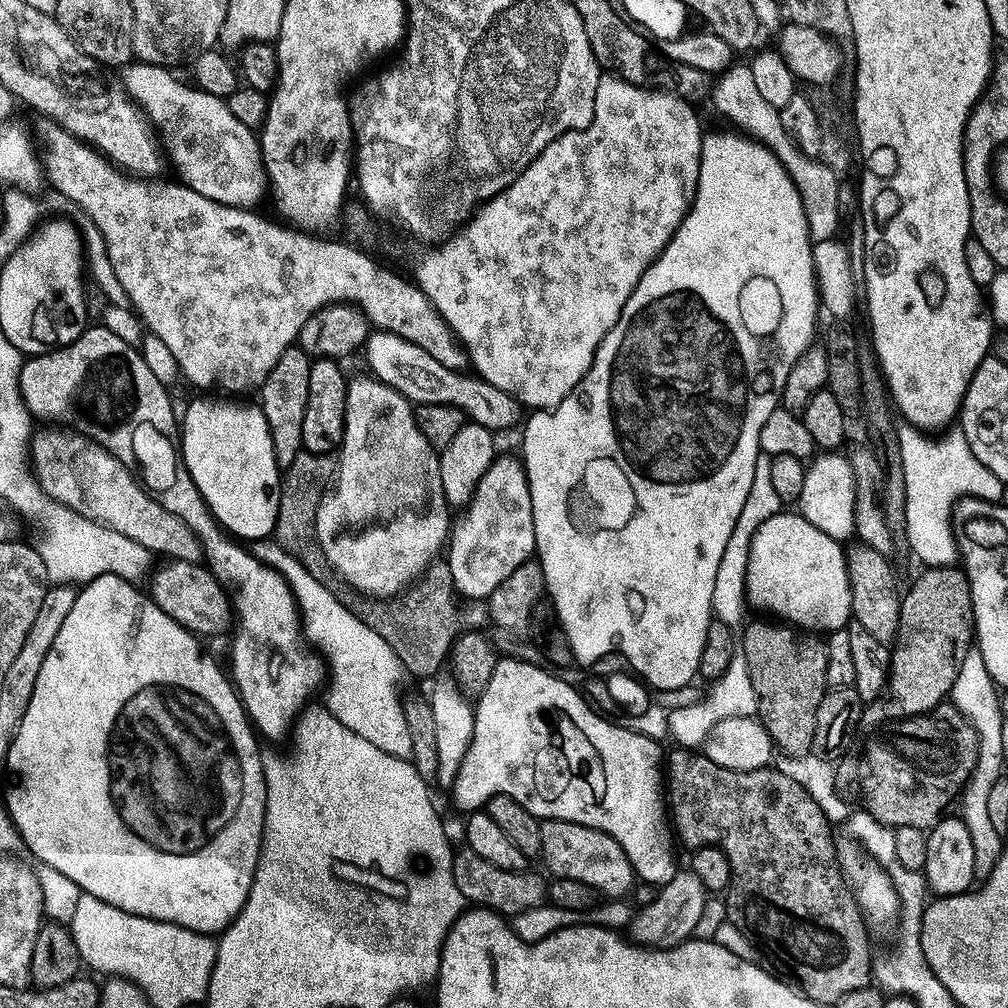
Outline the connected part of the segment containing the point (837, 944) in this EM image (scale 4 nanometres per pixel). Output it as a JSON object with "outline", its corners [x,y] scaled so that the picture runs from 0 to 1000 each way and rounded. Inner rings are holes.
{"outline":[[[674,740],[668,741],[668,743],[668,746],[664,750],[662,747],[661,750],[661,798],[665,803],[665,813],[669,818],[669,825],[674,836],[676,833],[683,840],[683,843],[715,841],[720,847],[720,851],[724,851],[726,870],[720,886],[720,892],[722,892],[720,913],[736,927],[742,929],[742,932],[750,938],[757,947],[759,944],[767,952],[764,960],[773,971],[789,980],[791,984],[796,985],[800,991],[808,993],[812,998],[817,998],[817,996],[828,998],[831,990],[835,990],[835,986],[839,986],[842,982],[851,982],[862,976],[867,968],[867,947],[865,948],[865,937],[861,934],[863,921],[857,912],[857,907],[850,896],[850,890],[847,888],[842,874],[838,872],[833,861],[829,858],[830,838],[827,833],[825,835],[823,814],[813,802],[812,796],[792,776],[788,776],[788,773],[780,771],[779,768],[774,768],[767,760],[743,766],[720,764],[716,760],[704,756],[704,752],[693,745]]]}

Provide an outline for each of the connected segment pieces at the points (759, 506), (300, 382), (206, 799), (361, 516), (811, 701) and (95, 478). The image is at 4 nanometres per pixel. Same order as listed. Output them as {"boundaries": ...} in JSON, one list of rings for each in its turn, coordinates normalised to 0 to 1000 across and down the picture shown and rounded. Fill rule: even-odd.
{"boundaries":[[[[755,450],[750,456],[748,462],[748,478],[744,478],[744,490],[740,490],[740,502],[736,502],[736,510],[732,510],[732,518],[728,522],[728,530],[724,530],[724,538],[720,538],[720,546],[716,546],[716,558],[712,558],[712,573],[708,573],[708,589],[706,590],[706,605],[709,614],[716,616],[723,621],[730,621],[730,618],[737,613],[738,607],[740,608],[740,584],[742,582],[742,551],[744,550],[744,538],[748,534],[748,530],[752,526],[752,522],[756,522],[756,518],[760,518],[760,514],[764,514],[769,508],[775,507],[776,501],[772,494],[772,489],[768,487],[768,481],[764,475],[764,458],[766,453]]],[[[297,343],[286,345],[272,359],[272,367],[264,375],[264,379],[256,387],[256,404],[262,408],[264,423],[268,427],[268,435],[272,442],[272,454],[279,465],[290,463],[292,454],[302,443],[300,438],[300,414],[304,412],[304,391],[308,391],[308,363],[310,357],[305,349]]],[[[106,567],[94,571],[76,586],[73,601],[69,609],[65,609],[65,617],[62,617],[62,625],[58,625],[58,633],[54,633],[54,641],[50,641],[46,657],[42,657],[42,665],[38,665],[38,677],[34,677],[30,700],[26,700],[26,708],[22,708],[18,728],[14,728],[14,736],[10,740],[6,766],[12,769],[12,779],[8,782],[6,801],[12,816],[20,825],[23,840],[29,841],[40,857],[49,857],[54,863],[65,867],[65,871],[72,873],[80,886],[97,891],[109,899],[117,899],[117,903],[125,903],[134,909],[169,915],[193,925],[217,927],[238,906],[248,887],[258,850],[258,837],[262,834],[264,780],[260,746],[254,743],[255,727],[229,674],[223,668],[221,671],[217,661],[198,644],[199,636],[191,628],[173,617],[173,613],[163,608],[150,591],[140,584],[139,588],[135,582],[132,576]],[[139,679],[167,681],[161,681],[159,685],[147,685],[139,683]],[[192,687],[202,687],[202,690],[210,694],[210,702],[214,702],[214,706],[208,706],[206,698],[192,698]]],[[[368,371],[357,373],[354,377],[346,376],[341,438],[335,445],[338,456],[335,456],[332,465],[333,481],[330,484],[328,481],[327,487],[321,491],[313,511],[313,533],[321,548],[331,544],[337,536],[355,534],[369,526],[385,524],[399,516],[403,510],[425,514],[425,510],[437,508],[437,500],[441,494],[436,460],[425,460],[425,456],[435,450],[423,450],[428,445],[423,442],[431,442],[430,438],[426,437],[415,420],[410,400],[399,390],[393,389]]],[[[763,616],[746,617],[739,623],[734,647],[744,665],[755,718],[765,729],[767,739],[781,750],[799,750],[805,747],[812,700],[821,684],[820,642],[807,628]]],[[[63,423],[41,425],[44,425],[41,429],[40,426],[33,428],[30,436],[30,463],[40,478],[41,486],[51,496],[57,496],[59,500],[63,500],[66,504],[72,504],[77,510],[97,520],[117,526],[119,530],[125,530],[125,534],[137,538],[156,553],[163,552],[159,554],[199,559],[200,545],[192,526],[188,526],[188,522],[185,522],[185,518],[181,518],[177,510],[169,510],[169,506],[165,506],[155,495],[148,492],[139,477],[116,452],[110,452],[100,440],[95,439],[81,429],[68,427]]]]}

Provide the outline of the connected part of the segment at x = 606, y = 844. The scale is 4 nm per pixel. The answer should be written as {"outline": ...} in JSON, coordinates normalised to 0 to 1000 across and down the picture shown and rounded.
{"outline":[[[537,813],[538,843],[536,849],[547,868],[554,872],[568,872],[580,876],[599,891],[619,891],[628,884],[629,866],[625,851],[605,827],[592,821],[561,813]]]}

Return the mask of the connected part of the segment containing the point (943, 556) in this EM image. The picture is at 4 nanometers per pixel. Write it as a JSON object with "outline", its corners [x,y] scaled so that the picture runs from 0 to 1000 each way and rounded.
{"outline":[[[897,419],[890,424],[889,434],[895,450],[895,470],[899,484],[899,526],[901,544],[922,563],[942,563],[949,559],[948,530],[944,526],[944,506],[949,496],[969,492],[972,496],[992,498],[997,495],[994,479],[962,446],[956,428],[944,423],[928,437],[928,432]]]}

